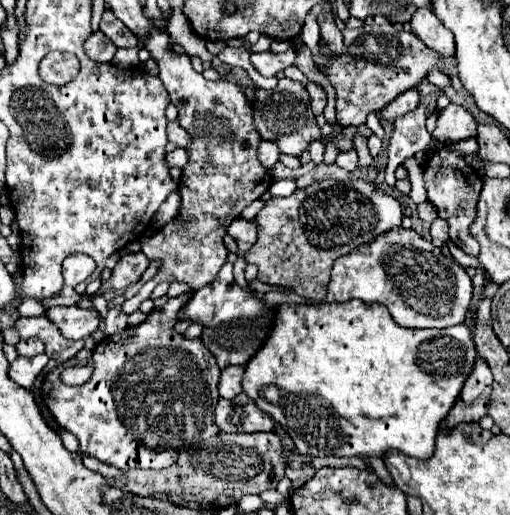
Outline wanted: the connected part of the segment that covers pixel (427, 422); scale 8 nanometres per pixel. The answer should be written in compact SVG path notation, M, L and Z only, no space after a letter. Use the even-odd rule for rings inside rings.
M351 300L347 304L327 304L327 302L319 302L319 304L311 304L311 302L275 304L273 312L275 312L273 314L273 326L267 334L267 340L255 352L255 356L245 364L241 384L243 384L243 392L255 400L257 408L263 410L265 414L269 414L275 422L279 422L283 426L283 430L291 436L295 448L301 454L307 454L307 456L329 456L329 454L333 454L333 456L381 456L385 450L399 450L399 452L413 456L413 458L429 458L433 454L437 426L447 416L447 412L451 410L455 398L461 392L465 378L469 376L469 372L475 364L475 356L477 356L473 336L465 324L457 324L455 328L445 328L443 332L401 328L389 316L387 308L383 308L383 304L377 304L377 302L365 304L363 300Z

